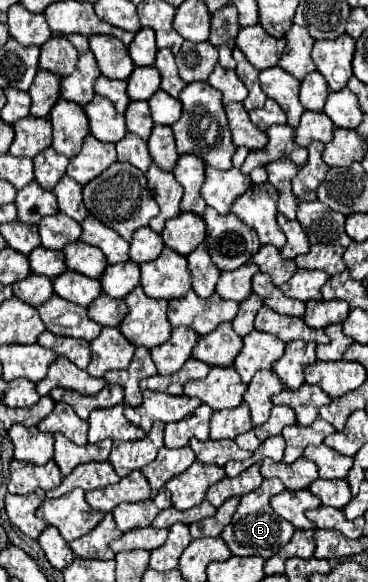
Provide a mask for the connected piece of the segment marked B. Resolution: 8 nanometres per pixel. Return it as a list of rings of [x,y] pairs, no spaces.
[[[264,479],[264,483],[256,491],[250,491],[248,495],[242,497],[232,523],[220,535],[226,541],[232,555],[238,555],[238,557],[260,555],[264,559],[270,559],[280,551],[280,547],[284,547],[290,541],[290,537],[296,529],[288,521],[280,519],[270,507],[270,497],[274,497],[282,491],[284,491],[284,485],[280,483],[280,479]]]

